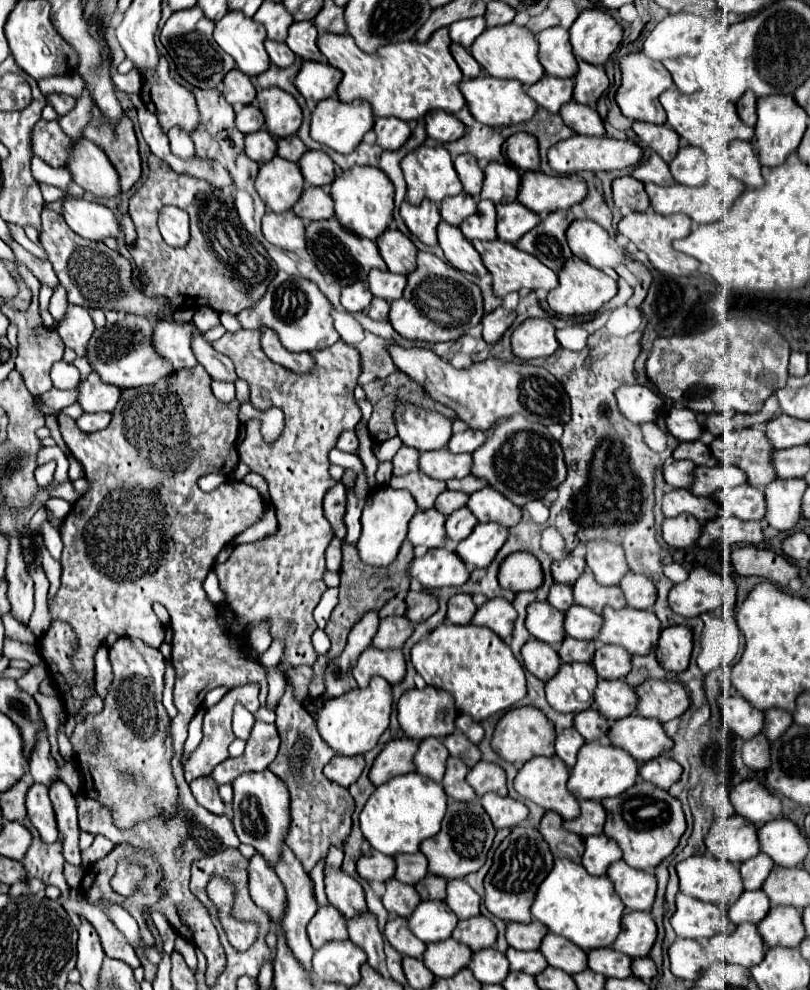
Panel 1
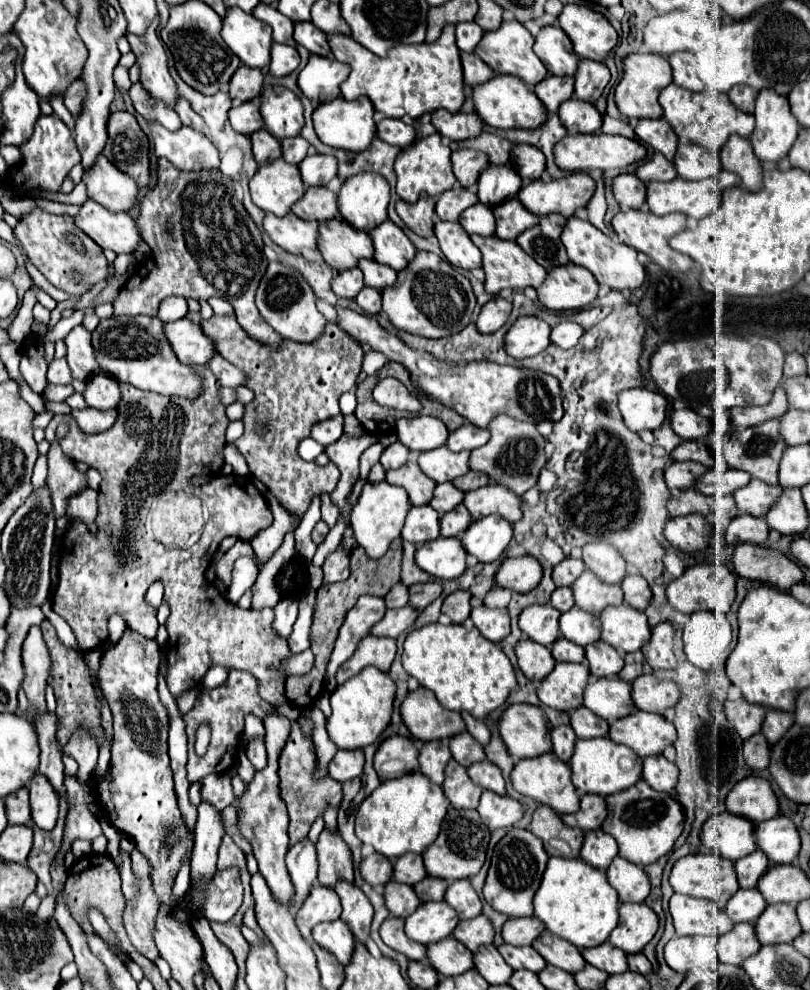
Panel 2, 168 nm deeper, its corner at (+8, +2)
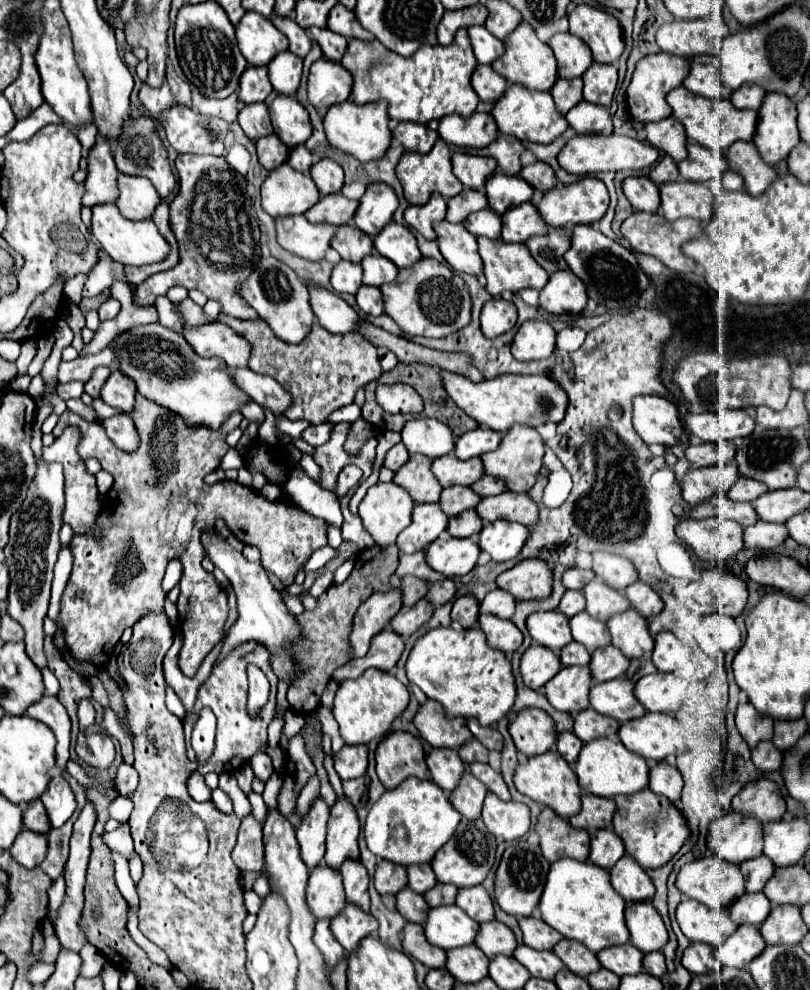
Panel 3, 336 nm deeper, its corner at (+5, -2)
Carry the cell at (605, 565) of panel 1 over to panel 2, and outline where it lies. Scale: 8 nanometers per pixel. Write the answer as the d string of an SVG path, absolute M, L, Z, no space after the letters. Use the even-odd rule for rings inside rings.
M589 543L583 547L583 561L605 583L621 583L625 577L625 559L609 543Z

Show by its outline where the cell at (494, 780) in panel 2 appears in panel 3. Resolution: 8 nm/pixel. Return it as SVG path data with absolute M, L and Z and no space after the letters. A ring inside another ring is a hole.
M472 763L470 771L476 779L480 779L488 787L488 791L496 793L502 801L510 801L510 791L498 771L494 771L490 765L484 765L484 763Z

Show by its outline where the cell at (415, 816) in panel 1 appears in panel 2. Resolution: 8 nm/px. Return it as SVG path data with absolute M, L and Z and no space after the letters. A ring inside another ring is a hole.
M407 773L399 779L383 781L373 795L361 803L355 833L363 843L373 845L377 853L389 857L391 861L403 853L423 853L439 835L447 807L449 801L439 785L431 783L423 773Z

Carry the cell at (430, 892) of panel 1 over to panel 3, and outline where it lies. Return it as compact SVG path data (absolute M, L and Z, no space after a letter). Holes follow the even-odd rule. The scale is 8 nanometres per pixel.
M436 883L430 891L424 893L424 899L430 907L440 907L440 905L452 905L456 899L458 887L446 885L446 883Z

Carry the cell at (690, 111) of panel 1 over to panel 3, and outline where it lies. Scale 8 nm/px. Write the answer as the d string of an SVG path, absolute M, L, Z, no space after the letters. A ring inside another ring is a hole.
M680 85L666 95L666 101L672 107L672 117L684 125L686 135L708 149L726 151L734 141L752 141L752 137L754 137L754 129L757 128L758 123L758 112L736 109L730 105L728 99L698 97Z

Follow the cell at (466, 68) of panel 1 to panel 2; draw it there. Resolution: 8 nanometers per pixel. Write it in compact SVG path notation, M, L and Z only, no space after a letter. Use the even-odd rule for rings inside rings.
M461 53L461 61L463 61L463 73L465 73L465 85L475 87L481 83L487 83L495 73L493 69L487 67L485 61L481 61L477 55L469 55L469 53Z

